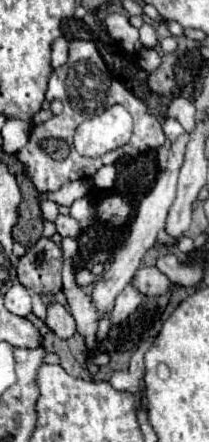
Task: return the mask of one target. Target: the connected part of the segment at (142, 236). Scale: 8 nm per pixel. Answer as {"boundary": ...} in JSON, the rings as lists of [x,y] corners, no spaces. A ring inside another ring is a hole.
{"boundary":[[[184,132],[182,136],[178,136],[172,146],[170,146],[170,156],[168,156],[168,166],[166,170],[160,174],[160,178],[156,180],[156,200],[142,200],[134,220],[130,222],[130,234],[124,242],[124,246],[116,252],[114,260],[108,264],[108,272],[104,270],[104,274],[100,276],[100,280],[94,284],[92,288],[92,300],[94,300],[94,306],[98,308],[100,314],[104,312],[110,312],[112,306],[114,306],[114,300],[116,296],[126,288],[126,284],[132,280],[132,276],[136,274],[136,270],[140,268],[142,264],[142,258],[146,254],[148,248],[152,248],[152,242],[156,242],[156,234],[162,230],[164,222],[166,222],[166,214],[174,202],[174,196],[176,196],[176,182],[178,182],[178,172],[180,172],[180,166],[184,162],[184,154],[186,154],[186,146],[188,146],[188,132]]]}

